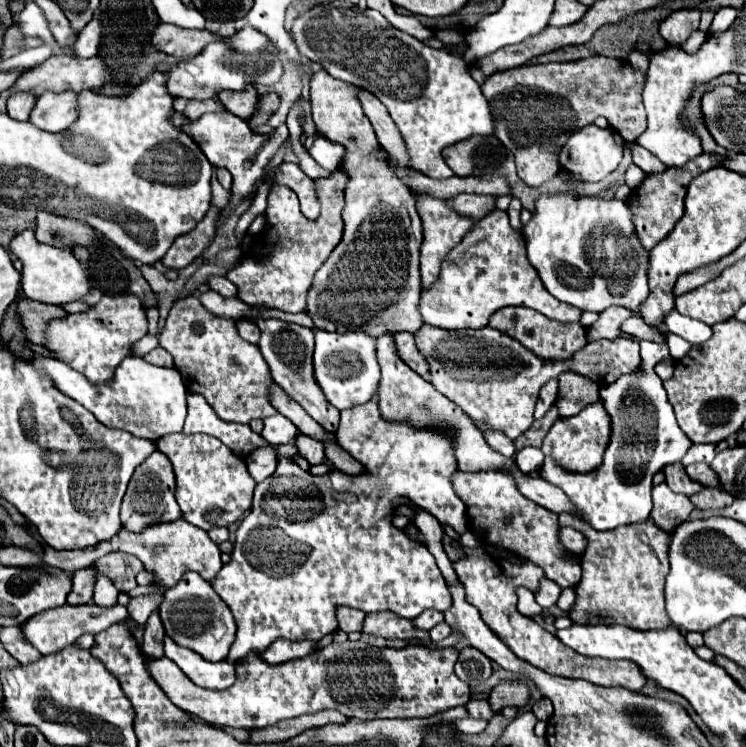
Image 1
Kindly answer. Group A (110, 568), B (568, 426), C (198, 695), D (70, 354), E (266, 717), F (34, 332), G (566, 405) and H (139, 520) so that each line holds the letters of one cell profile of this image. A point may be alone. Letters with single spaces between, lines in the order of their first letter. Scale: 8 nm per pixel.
A
B
C E
D
F
G
H

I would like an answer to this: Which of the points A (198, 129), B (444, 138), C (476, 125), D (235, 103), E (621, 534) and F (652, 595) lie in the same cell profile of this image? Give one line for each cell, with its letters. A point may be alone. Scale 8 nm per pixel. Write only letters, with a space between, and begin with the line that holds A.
A
B C
D
E F

